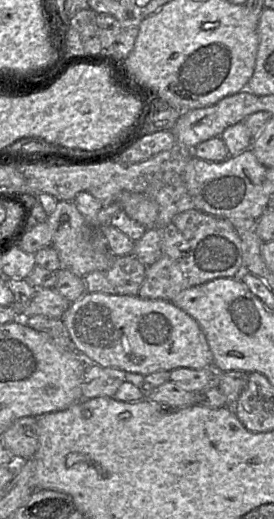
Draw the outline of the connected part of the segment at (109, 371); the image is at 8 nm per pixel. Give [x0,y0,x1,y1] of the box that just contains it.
[82,363,126,399]

